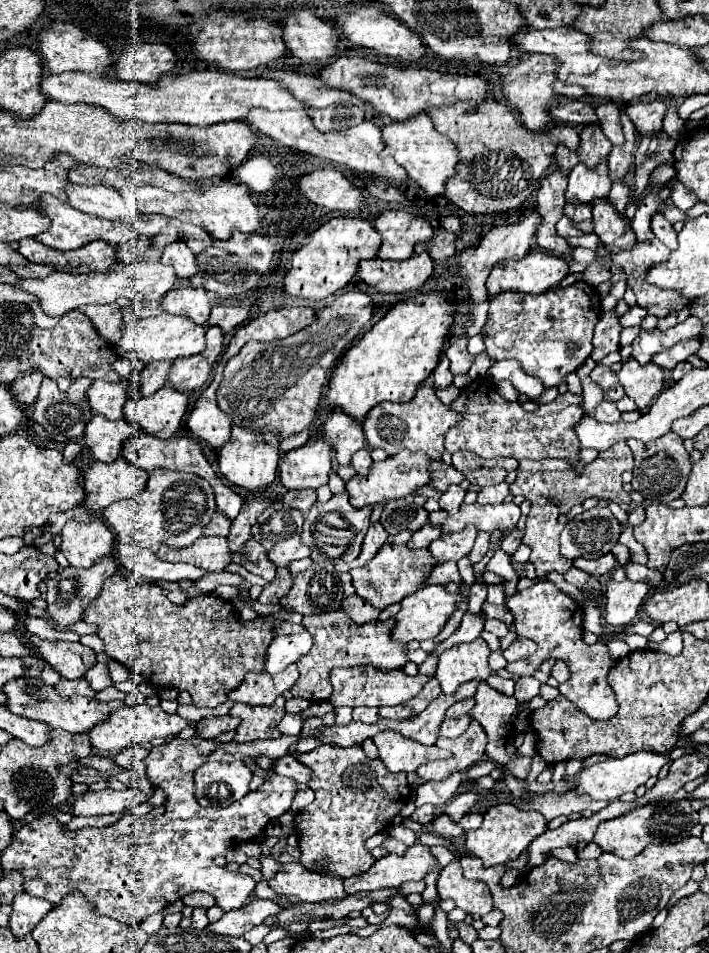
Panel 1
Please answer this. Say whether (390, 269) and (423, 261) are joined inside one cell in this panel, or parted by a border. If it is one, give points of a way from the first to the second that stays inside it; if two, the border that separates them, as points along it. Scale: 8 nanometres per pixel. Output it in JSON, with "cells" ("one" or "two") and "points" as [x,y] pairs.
{"cells":"one","points":[[406,270]]}

